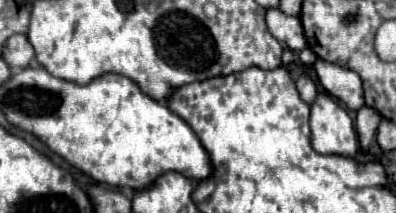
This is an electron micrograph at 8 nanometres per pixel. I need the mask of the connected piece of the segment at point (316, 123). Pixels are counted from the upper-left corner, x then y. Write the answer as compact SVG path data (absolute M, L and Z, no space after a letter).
M317 94L309 114L311 144L319 154L355 156L359 150L359 138L353 128L353 120L345 108L329 94Z

